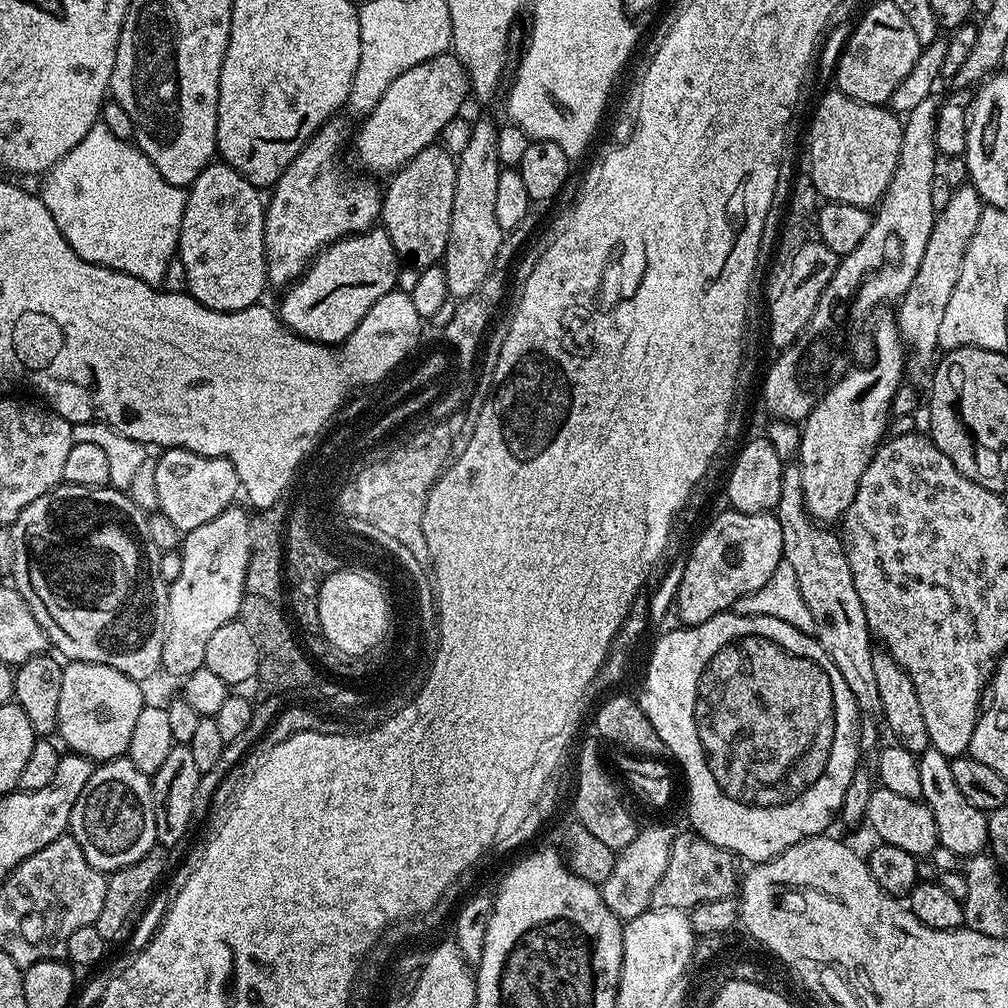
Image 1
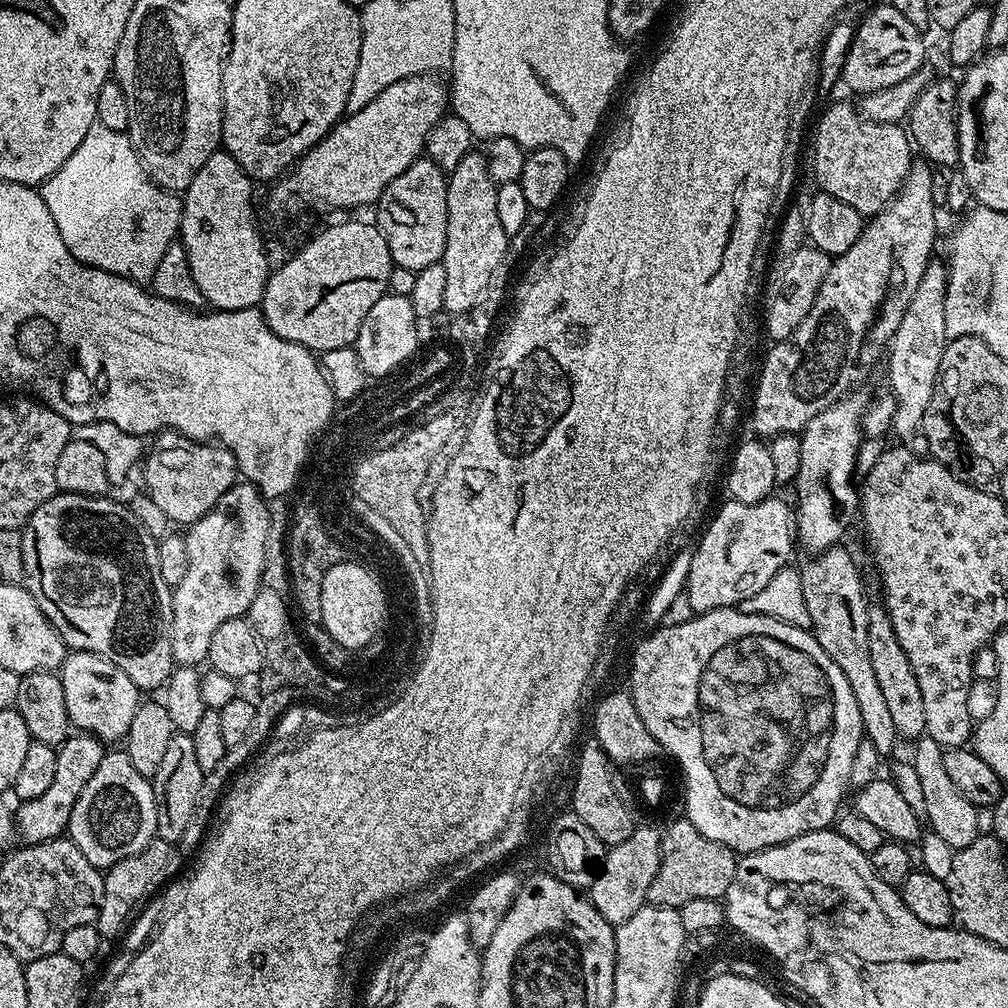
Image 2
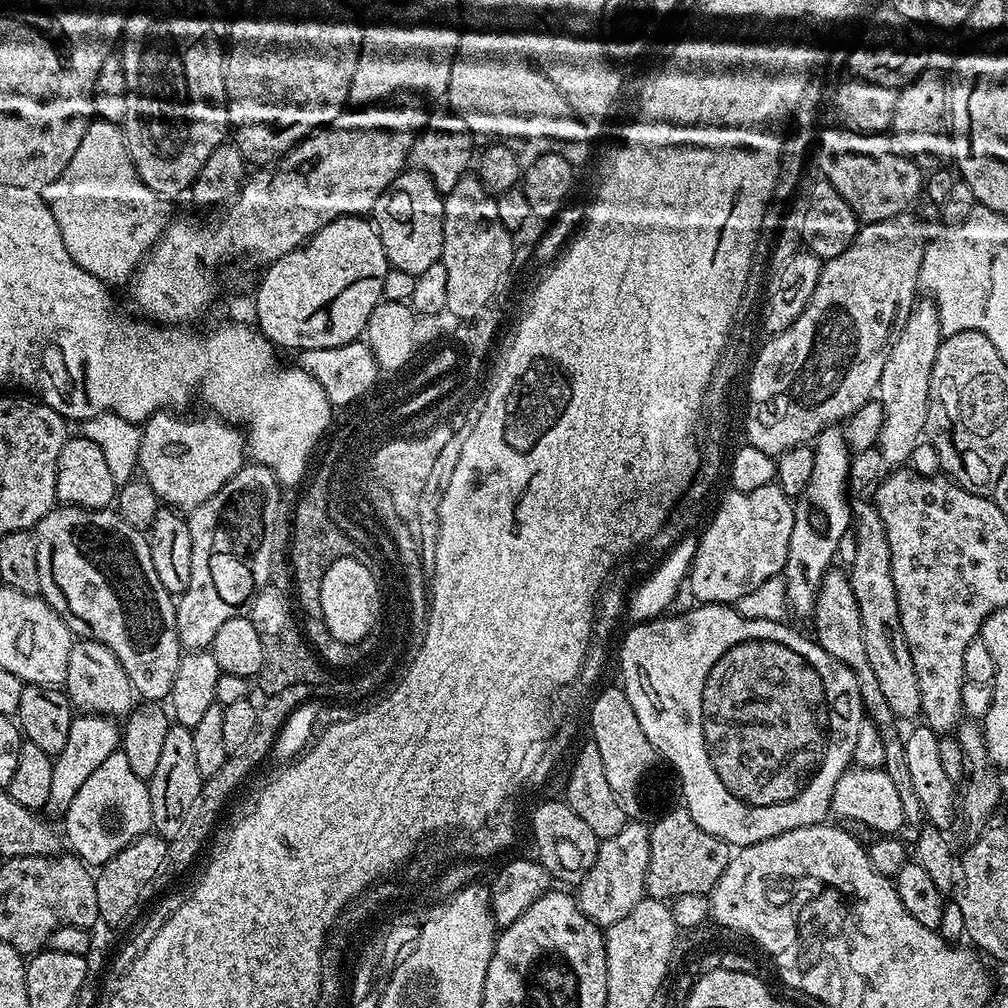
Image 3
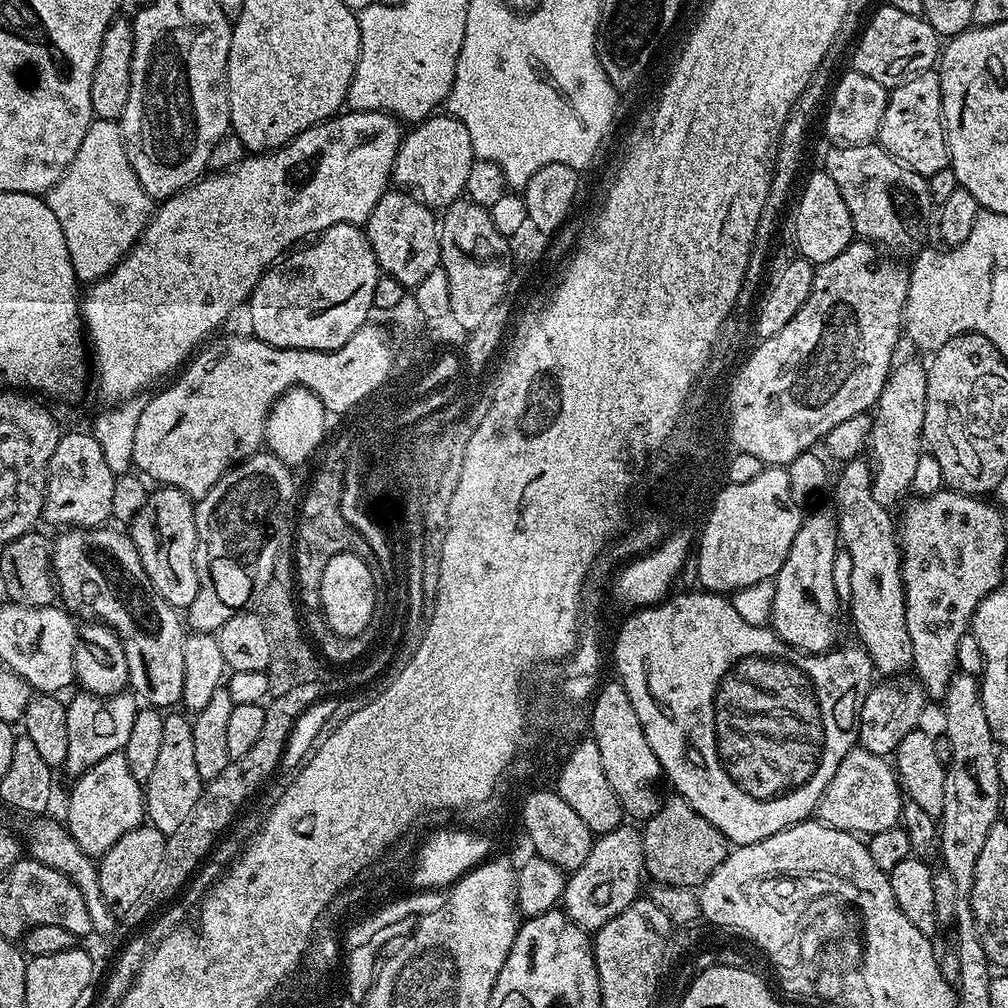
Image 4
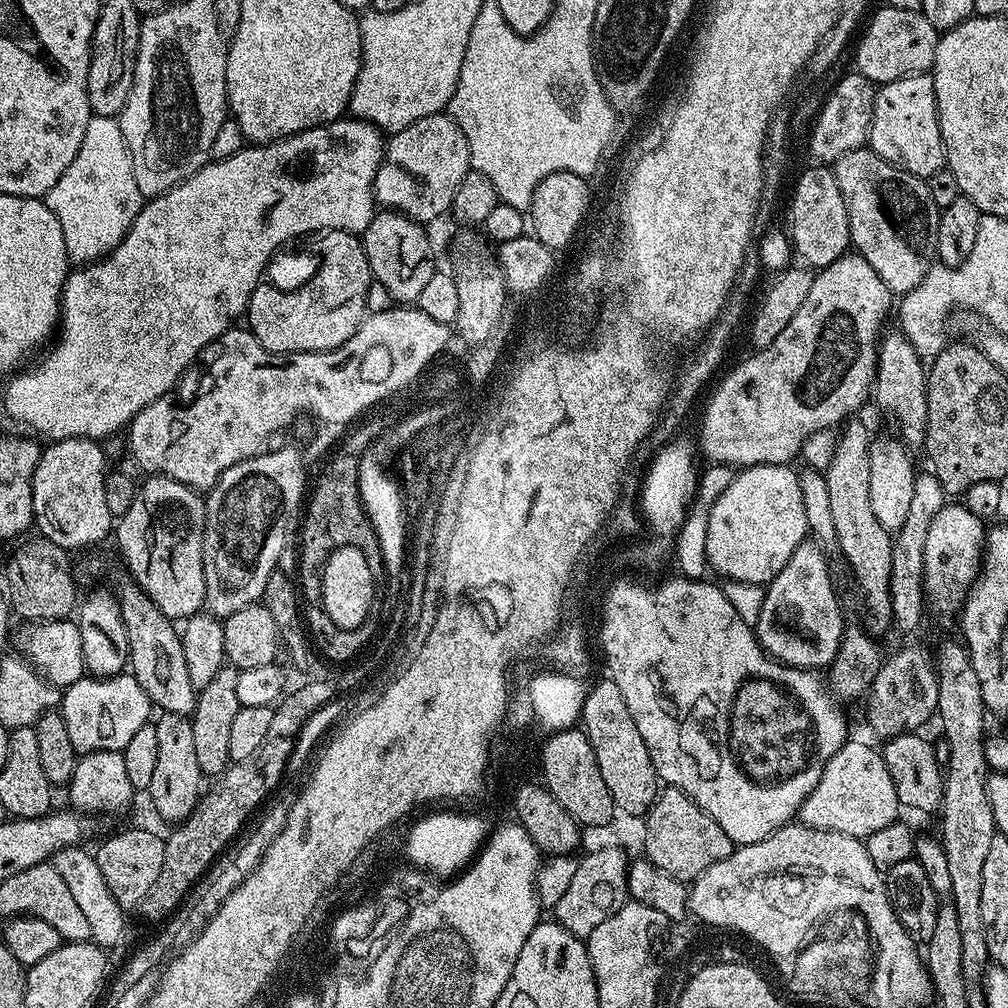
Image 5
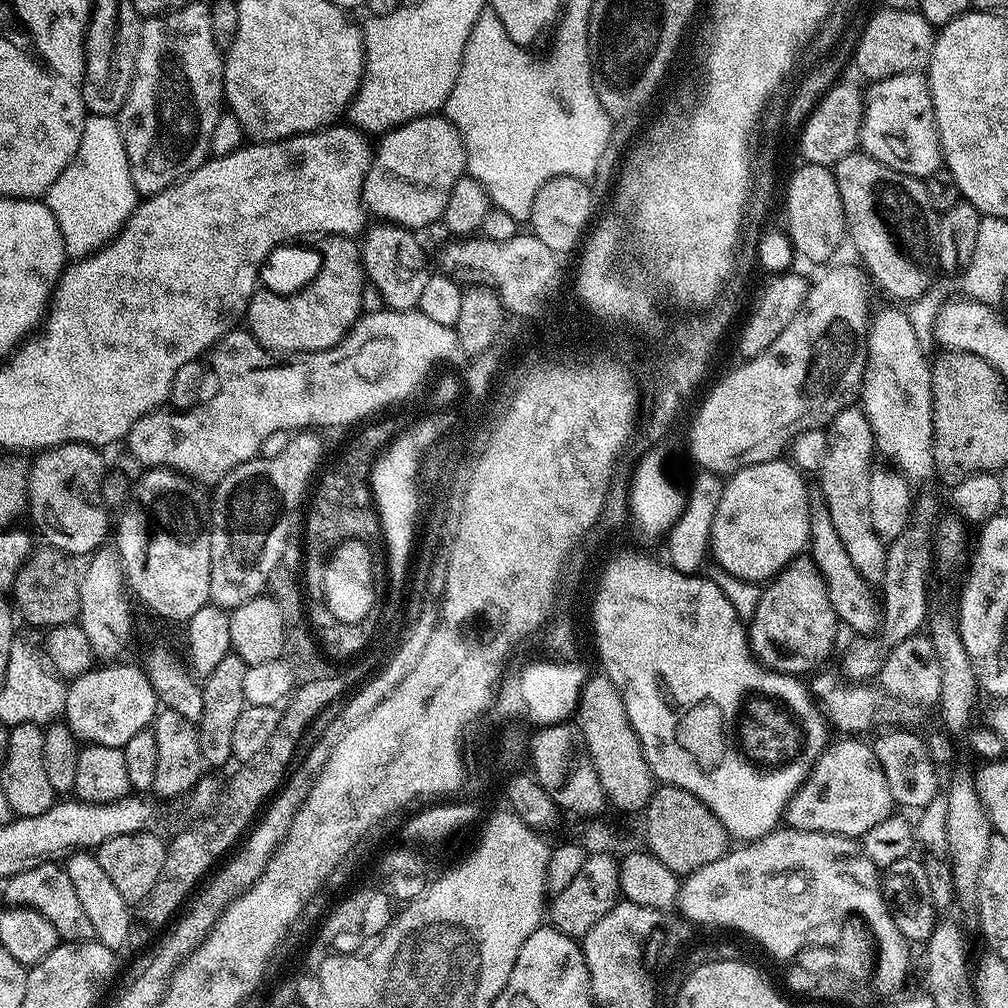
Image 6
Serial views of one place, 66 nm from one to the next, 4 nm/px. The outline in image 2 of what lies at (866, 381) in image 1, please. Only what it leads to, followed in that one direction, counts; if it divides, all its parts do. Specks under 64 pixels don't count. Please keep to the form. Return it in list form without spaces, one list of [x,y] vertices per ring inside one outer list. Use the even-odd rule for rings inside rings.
[[[860,390],[832,404],[818,418],[810,418],[810,422],[800,436],[802,442],[802,466],[798,466],[798,474],[794,481],[796,488],[796,508],[800,513],[794,516],[794,536],[808,554],[819,554],[828,548],[835,548],[841,543],[844,531],[852,524],[852,516],[858,512],[858,488],[852,485],[852,475],[856,472],[856,455],[860,452],[862,441],[861,420],[864,416],[866,399]]]

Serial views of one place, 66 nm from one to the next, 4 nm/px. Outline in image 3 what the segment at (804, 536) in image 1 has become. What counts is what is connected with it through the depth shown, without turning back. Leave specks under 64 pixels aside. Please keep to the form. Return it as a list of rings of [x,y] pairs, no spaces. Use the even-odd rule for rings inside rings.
[[[836,566],[829,568],[820,583],[820,589],[816,595],[816,609],[812,611],[811,615],[814,621],[816,620],[814,639],[822,646],[822,650],[826,650],[826,654],[830,654],[830,658],[845,664],[858,678],[858,690],[864,703],[867,719],[875,724],[884,740],[883,770],[897,789],[905,823],[916,830],[923,827],[926,821],[921,803],[914,792],[914,785],[911,783],[903,739],[899,735],[896,736],[894,728],[897,723],[896,715],[890,710],[890,705],[886,703],[886,694],[882,694],[882,690],[878,686],[878,678],[874,678],[874,669],[870,666],[870,658],[866,658],[866,642],[862,642],[862,614],[858,614],[858,598],[854,598],[849,573],[847,571],[839,572],[838,568]]]

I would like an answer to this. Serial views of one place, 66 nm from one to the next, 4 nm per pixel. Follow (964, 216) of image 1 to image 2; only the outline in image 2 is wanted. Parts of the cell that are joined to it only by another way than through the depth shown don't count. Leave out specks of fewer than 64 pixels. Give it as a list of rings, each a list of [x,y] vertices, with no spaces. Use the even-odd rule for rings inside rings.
[[[930,262],[922,274],[922,282],[918,282],[918,290],[914,290],[914,298],[910,298],[910,306],[898,317],[900,324],[892,336],[892,345],[888,348],[888,384],[890,393],[897,400],[897,413],[891,424],[891,431],[902,438],[909,438],[921,431],[924,415],[930,406],[930,398],[934,394],[934,386],[938,378],[938,370],[942,366],[944,347],[949,342],[946,334],[946,286],[948,285],[948,269],[943,263]]]

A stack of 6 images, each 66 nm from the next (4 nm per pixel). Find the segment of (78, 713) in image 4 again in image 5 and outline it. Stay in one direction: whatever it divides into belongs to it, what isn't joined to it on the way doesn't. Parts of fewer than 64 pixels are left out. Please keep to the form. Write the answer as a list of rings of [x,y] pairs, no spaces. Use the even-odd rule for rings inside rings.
[[[86,674],[78,682],[63,689],[58,711],[66,723],[74,750],[81,756],[98,750],[123,751],[130,739],[134,738],[135,731],[149,723],[154,705],[146,690],[131,674],[103,678]]]

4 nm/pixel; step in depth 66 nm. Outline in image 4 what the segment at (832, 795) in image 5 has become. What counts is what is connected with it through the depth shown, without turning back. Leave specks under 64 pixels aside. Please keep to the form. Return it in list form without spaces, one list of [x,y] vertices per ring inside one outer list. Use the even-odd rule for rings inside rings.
[[[855,747],[842,758],[830,786],[822,794],[815,810],[819,823],[853,834],[871,834],[890,830],[901,823],[902,789],[896,769],[885,757]]]

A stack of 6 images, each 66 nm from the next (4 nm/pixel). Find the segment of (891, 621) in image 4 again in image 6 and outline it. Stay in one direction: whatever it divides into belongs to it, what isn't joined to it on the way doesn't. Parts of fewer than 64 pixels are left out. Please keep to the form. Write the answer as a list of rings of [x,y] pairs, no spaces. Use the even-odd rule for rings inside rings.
[[[845,406],[837,416],[832,417],[826,433],[828,444],[818,471],[819,495],[830,510],[830,522],[834,522],[834,530],[838,530],[842,546],[846,546],[846,554],[850,554],[850,562],[854,562],[862,578],[866,578],[869,584],[879,585],[887,554],[885,543],[880,541],[874,530],[874,522],[870,522],[870,482],[874,471],[872,456],[876,452],[870,422],[863,408]]]

